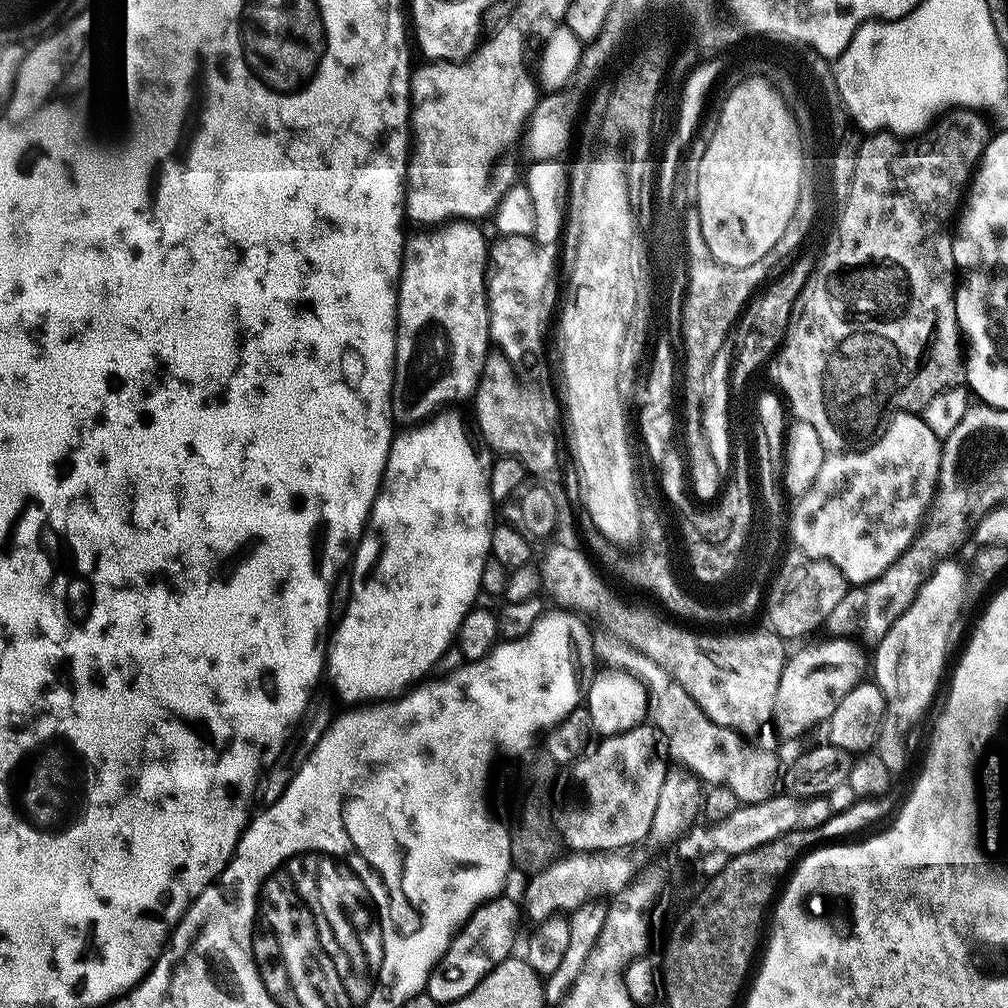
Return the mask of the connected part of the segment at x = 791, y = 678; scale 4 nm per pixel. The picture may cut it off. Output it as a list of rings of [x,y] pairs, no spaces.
[[[833,638],[834,640],[820,640],[817,644],[808,644],[800,648],[796,653],[789,655],[784,662],[782,678],[778,682],[778,694],[774,698],[774,710],[772,711],[772,724],[776,732],[784,740],[796,740],[803,732],[811,730],[815,724],[823,725],[834,714],[834,706],[854,690],[865,679],[864,671],[869,671],[870,660],[864,657],[861,645],[852,638]]]

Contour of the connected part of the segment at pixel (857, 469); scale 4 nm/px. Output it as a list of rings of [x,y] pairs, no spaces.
[[[898,412],[869,448],[863,448],[861,452],[825,455],[814,486],[810,486],[810,490],[806,490],[806,494],[793,503],[796,505],[792,508],[792,521],[786,524],[787,531],[792,531],[792,540],[796,543],[793,545],[810,558],[822,558],[838,566],[849,585],[859,586],[878,580],[922,532],[924,515],[929,515],[936,496],[941,445],[941,437],[930,430],[923,415]]]

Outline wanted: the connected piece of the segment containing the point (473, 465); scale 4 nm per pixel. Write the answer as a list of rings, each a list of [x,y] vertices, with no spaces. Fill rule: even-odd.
[[[441,413],[439,416],[425,421],[422,425],[411,427],[409,430],[397,431],[393,435],[384,467],[384,477],[380,483],[376,500],[372,503],[372,513],[368,516],[368,525],[364,528],[364,534],[360,537],[350,561],[352,593],[348,609],[346,614],[342,614],[340,620],[335,621],[330,632],[332,641],[327,641],[326,644],[326,680],[336,687],[337,698],[345,700],[348,706],[364,706],[369,702],[388,702],[395,697],[404,695],[413,686],[421,683],[435,669],[442,654],[454,644],[458,626],[462,626],[462,618],[466,618],[468,611],[474,607],[475,596],[481,590],[483,564],[487,562],[492,551],[490,538],[494,527],[494,519],[492,520],[494,501],[488,485],[490,456],[478,443],[477,437],[475,435],[472,437],[468,433],[463,418],[450,413]]]

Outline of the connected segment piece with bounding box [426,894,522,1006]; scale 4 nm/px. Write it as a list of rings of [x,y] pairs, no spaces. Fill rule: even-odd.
[[[501,894],[493,899],[485,900],[479,908],[472,911],[472,916],[460,927],[459,932],[453,936],[446,954],[440,959],[436,969],[428,979],[427,993],[438,1006],[447,1006],[458,998],[466,998],[494,966],[513,955],[516,944],[516,927],[522,920],[522,908],[508,897],[508,894]]]

